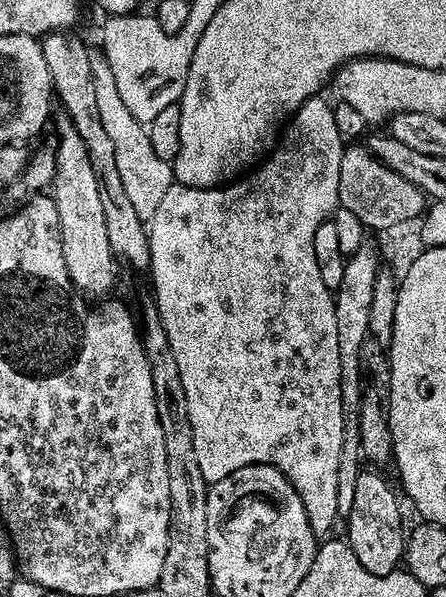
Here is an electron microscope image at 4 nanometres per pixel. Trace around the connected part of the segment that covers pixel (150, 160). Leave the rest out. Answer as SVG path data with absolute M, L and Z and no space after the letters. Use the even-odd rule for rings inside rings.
M92 54L92 77L96 81L96 97L100 108L100 118L104 121L104 129L112 136L112 145L116 145L116 169L120 169L120 181L124 181L124 190L132 200L136 209L136 217L149 221L156 217L156 209L164 202L168 189L176 185L173 166L160 157L156 157L156 149L152 149L149 130L132 117L128 105L124 105L124 97L120 97L120 88L116 85L116 76L112 74L112 65L105 54Z

